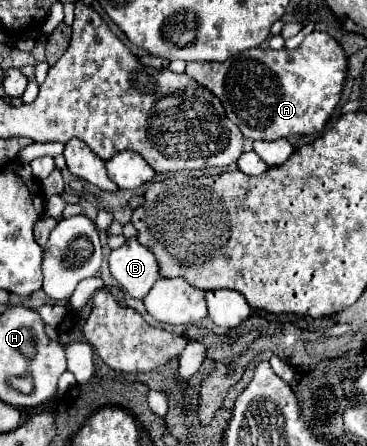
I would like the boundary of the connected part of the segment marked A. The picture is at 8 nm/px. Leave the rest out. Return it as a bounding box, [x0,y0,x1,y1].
[186,31,348,141]

